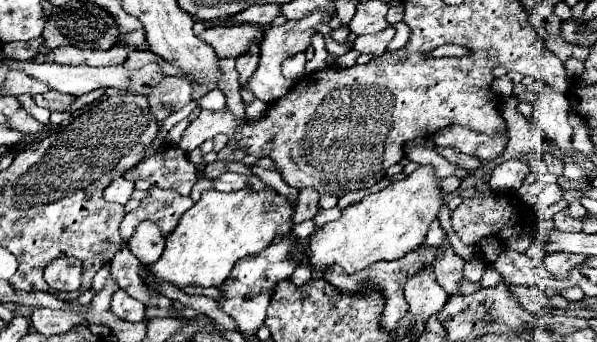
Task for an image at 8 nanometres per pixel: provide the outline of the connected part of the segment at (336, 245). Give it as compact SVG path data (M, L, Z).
M420 166L406 178L348 206L338 220L328 222L322 230L316 230L310 236L310 264L316 268L340 264L348 274L354 274L372 262L398 260L420 248L446 194L438 182L440 178L434 176L432 166Z

